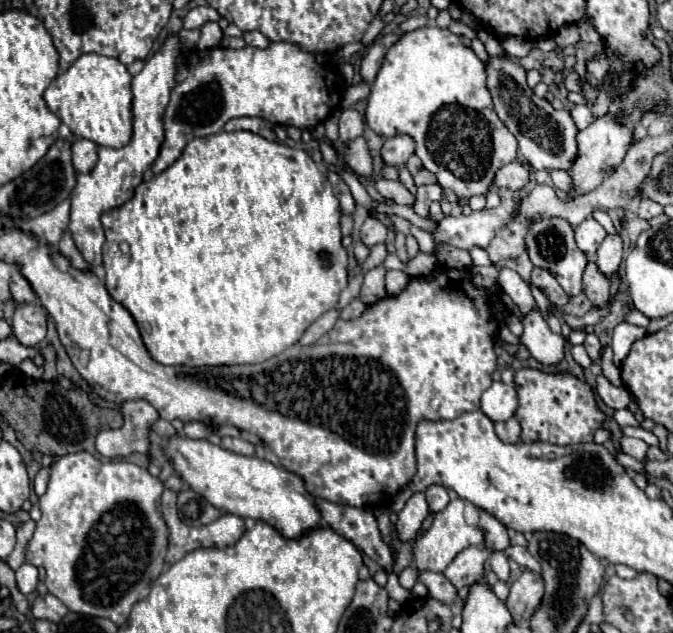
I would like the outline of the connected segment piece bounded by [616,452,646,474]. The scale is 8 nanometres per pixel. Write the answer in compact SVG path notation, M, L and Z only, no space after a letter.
M618 452L616 458L618 458L618 462L620 462L624 468L632 468L632 470L636 470L636 472L640 472L640 474L646 474L646 472L644 472L644 464L638 462L636 458L632 458L632 456L624 454L624 452Z

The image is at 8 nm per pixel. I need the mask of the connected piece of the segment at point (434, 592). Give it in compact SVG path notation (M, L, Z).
M420 572L420 582L426 584L428 592L432 598L446 602L446 604L458 604L464 606L464 602L458 598L458 590L452 586L452 582L444 574L434 574L434 572Z

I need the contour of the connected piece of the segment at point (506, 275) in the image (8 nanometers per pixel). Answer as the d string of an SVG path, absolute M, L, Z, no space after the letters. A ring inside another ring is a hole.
M500 268L498 272L498 284L500 288L512 298L512 302L522 310L522 314L530 312L534 308L534 298L530 294L530 286L520 278L518 272L510 268Z

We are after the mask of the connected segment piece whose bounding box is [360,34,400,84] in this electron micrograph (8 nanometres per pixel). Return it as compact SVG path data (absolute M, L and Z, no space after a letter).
M384 34L384 36L380 36L378 40L374 40L374 44L368 48L368 54L364 56L362 66L360 66L360 76L362 76L362 80L364 80L366 84L372 84L372 82L374 82L374 78L376 78L376 74L378 74L378 70L380 70L380 64L382 64L382 60L384 60L386 50L388 50L398 38L400 38L398 34Z

